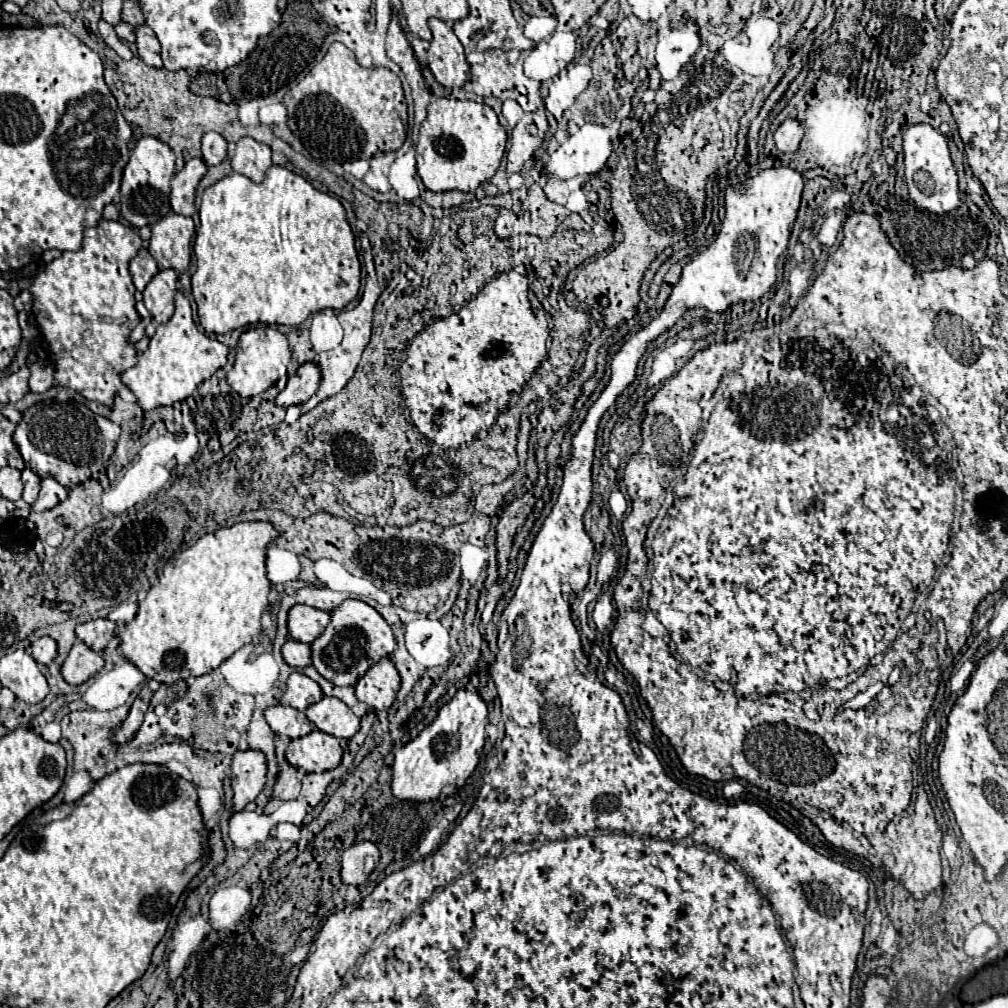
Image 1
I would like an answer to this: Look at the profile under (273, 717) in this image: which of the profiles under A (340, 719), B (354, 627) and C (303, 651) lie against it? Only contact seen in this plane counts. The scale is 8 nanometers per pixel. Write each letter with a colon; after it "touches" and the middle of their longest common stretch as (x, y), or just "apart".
A: touches (308, 720)
B: apart
C: apart

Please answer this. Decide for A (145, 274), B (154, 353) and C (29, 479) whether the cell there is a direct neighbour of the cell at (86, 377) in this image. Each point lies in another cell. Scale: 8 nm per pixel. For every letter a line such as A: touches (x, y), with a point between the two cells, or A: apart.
A: touches (130, 274)
B: touches (126, 370)
C: apart

